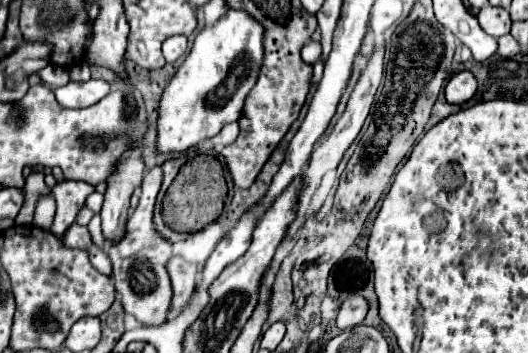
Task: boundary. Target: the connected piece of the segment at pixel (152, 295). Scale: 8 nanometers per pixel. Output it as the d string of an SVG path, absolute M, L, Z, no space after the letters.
M142 233L142 235L126 235L116 247L110 249L110 259L114 267L114 285L122 297L122 305L126 313L132 313L142 325L160 325L166 321L172 287L166 271L166 263L172 257L172 243L162 235Z

